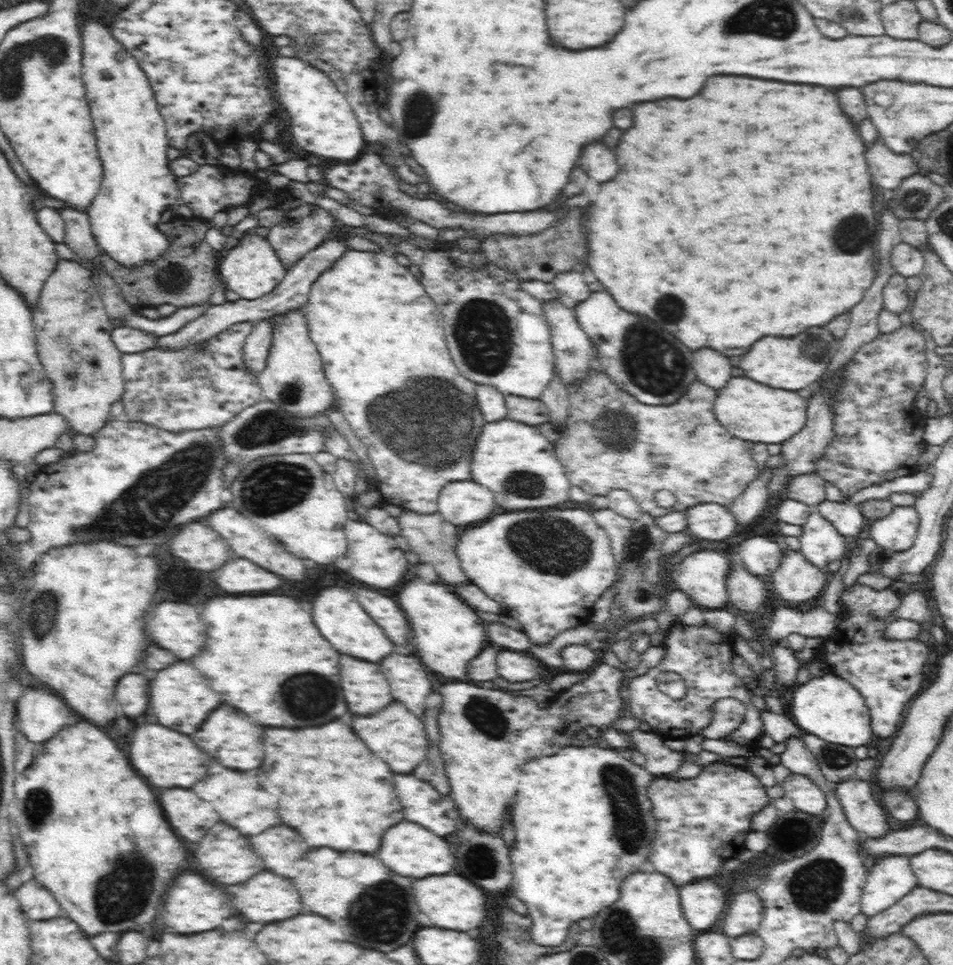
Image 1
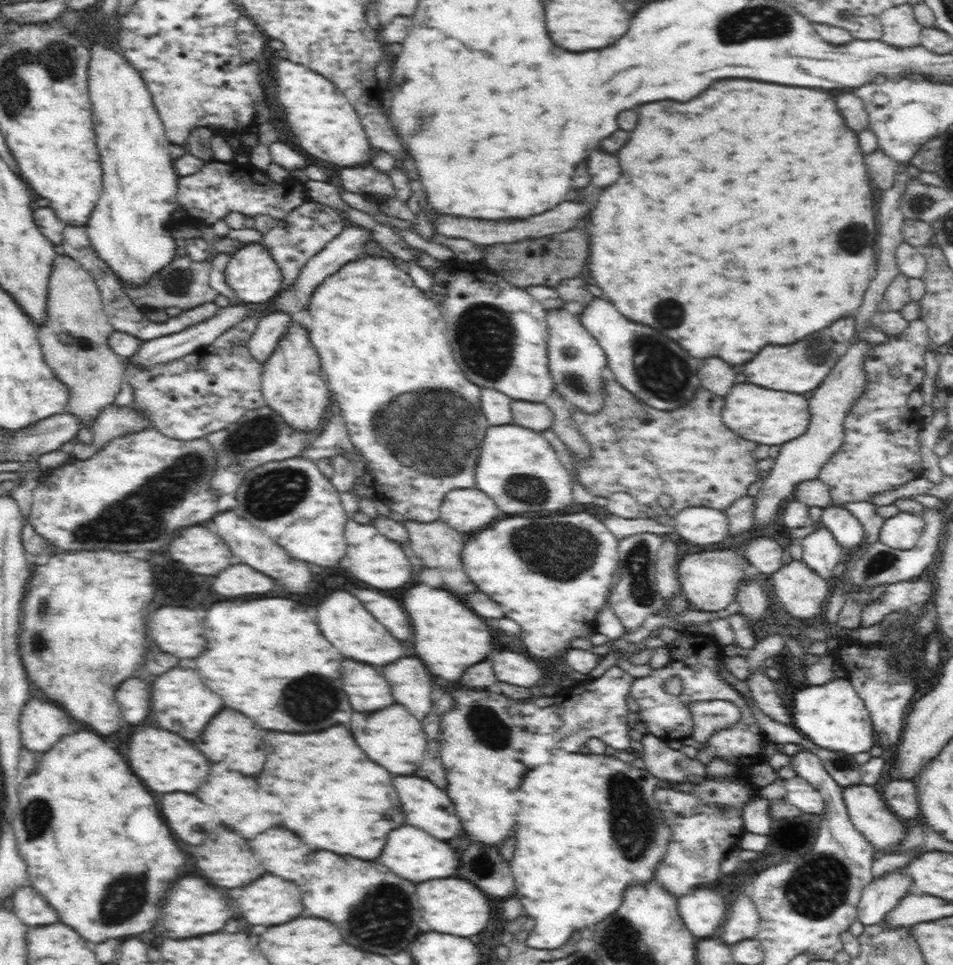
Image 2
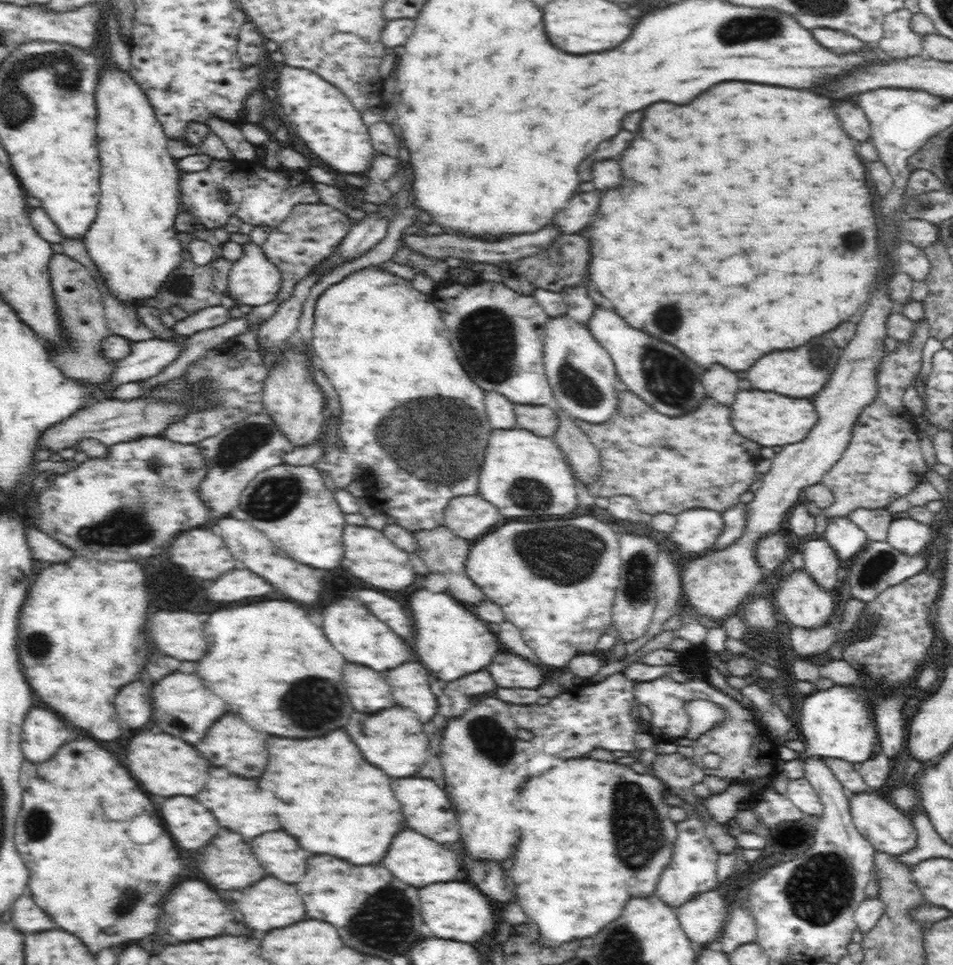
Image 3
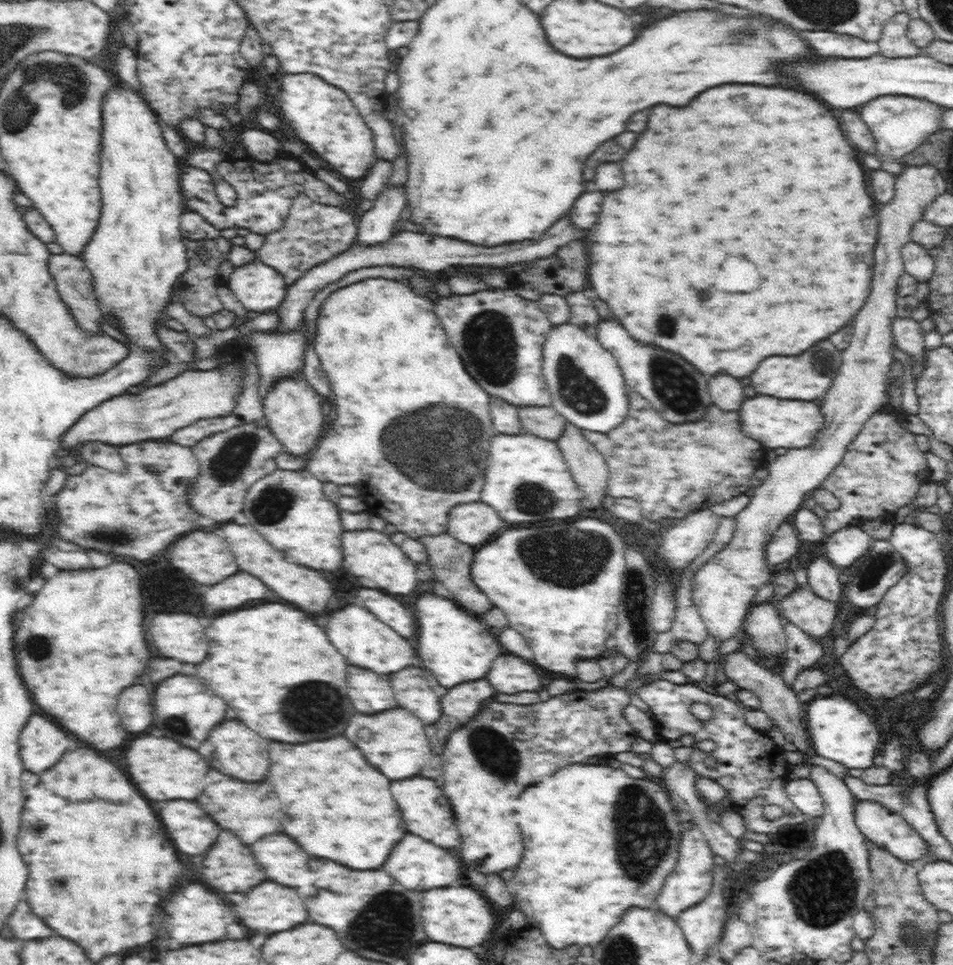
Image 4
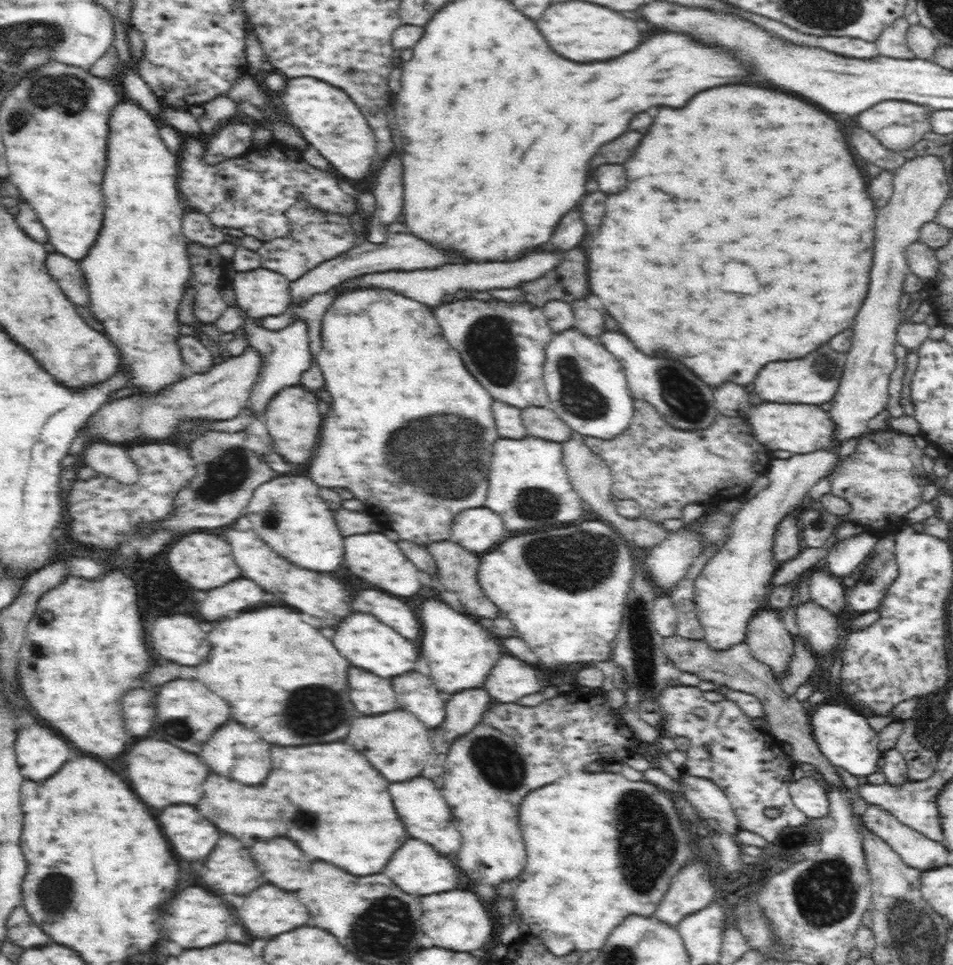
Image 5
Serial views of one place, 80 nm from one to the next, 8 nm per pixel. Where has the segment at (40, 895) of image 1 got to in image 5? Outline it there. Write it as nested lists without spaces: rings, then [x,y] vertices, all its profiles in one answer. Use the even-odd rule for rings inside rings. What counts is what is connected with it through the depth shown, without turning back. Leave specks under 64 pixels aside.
[[[22,904],[8,917],[7,937],[22,948],[46,946],[46,944],[52,942],[52,938],[32,920]]]

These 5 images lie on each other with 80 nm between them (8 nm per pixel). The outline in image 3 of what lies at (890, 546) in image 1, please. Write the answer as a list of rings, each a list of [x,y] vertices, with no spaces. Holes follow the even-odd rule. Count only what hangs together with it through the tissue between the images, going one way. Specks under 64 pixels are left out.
[[[913,518],[891,519],[886,542],[898,552],[912,556],[918,554],[920,548],[924,548],[924,544],[932,542],[934,530],[934,527]]]

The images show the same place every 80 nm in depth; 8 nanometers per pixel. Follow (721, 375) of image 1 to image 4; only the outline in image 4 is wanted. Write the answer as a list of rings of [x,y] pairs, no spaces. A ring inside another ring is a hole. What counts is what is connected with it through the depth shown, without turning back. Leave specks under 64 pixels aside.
[[[716,376],[716,380],[708,380],[708,390],[712,396],[712,404],[722,411],[739,411],[745,400],[744,388],[740,380],[730,376]]]

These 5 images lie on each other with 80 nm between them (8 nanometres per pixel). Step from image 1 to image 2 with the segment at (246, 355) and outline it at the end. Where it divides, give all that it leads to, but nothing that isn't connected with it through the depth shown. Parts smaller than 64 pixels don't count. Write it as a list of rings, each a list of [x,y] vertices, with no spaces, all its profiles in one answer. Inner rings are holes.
[[[272,313],[264,315],[256,326],[254,334],[247,342],[247,348],[257,361],[264,364],[270,354],[274,352],[278,338],[286,332],[292,315],[288,313]]]

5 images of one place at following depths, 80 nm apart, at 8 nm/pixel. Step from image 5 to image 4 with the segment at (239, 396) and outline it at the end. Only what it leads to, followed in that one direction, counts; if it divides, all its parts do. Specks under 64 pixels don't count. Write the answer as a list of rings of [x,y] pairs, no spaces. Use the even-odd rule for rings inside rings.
[[[226,365],[221,369],[184,371],[164,383],[137,394],[124,393],[98,404],[80,416],[64,434],[62,446],[75,450],[86,441],[127,445],[146,440],[167,440],[174,430],[196,420],[231,414],[241,392],[242,367]]]

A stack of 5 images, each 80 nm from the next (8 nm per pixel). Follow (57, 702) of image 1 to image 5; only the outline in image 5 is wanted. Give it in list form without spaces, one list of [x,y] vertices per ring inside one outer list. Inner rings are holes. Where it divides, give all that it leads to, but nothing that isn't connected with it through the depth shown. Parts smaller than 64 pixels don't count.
[[[33,719],[17,734],[15,751],[21,775],[34,782],[42,782],[68,760],[76,758],[76,752],[56,732]]]

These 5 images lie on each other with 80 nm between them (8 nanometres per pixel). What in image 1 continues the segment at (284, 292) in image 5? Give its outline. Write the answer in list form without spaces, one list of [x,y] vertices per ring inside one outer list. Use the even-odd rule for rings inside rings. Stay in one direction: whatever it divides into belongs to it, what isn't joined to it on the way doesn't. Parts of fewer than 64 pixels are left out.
[[[251,230],[243,232],[237,244],[219,259],[216,270],[227,287],[244,300],[260,299],[260,296],[268,295],[280,284],[286,274],[286,268],[272,248],[267,235],[262,236]]]

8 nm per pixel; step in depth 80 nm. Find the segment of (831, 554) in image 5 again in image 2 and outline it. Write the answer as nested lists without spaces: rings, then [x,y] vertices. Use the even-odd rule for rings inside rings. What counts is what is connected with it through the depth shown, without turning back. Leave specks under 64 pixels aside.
[[[832,504],[822,508],[821,521],[843,548],[867,544],[864,527],[847,508]]]

